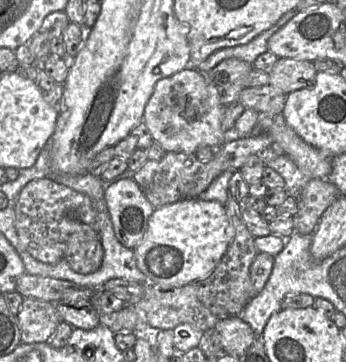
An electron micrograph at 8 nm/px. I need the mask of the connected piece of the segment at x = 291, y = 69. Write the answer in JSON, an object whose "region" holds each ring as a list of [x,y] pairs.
{"region":[[[279,58],[269,75],[269,85],[285,95],[311,87],[317,75],[313,62]]]}

